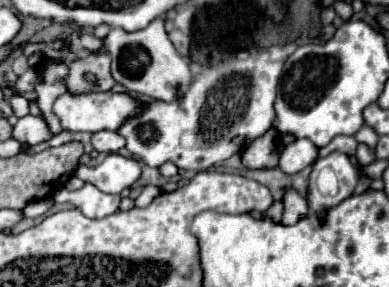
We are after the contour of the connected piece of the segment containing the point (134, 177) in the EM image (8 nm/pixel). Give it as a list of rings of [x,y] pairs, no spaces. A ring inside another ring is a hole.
[[[108,155],[100,165],[86,167],[80,165],[76,169],[76,177],[86,183],[92,183],[104,193],[120,193],[126,187],[132,187],[140,179],[140,163],[132,157],[122,155]]]

